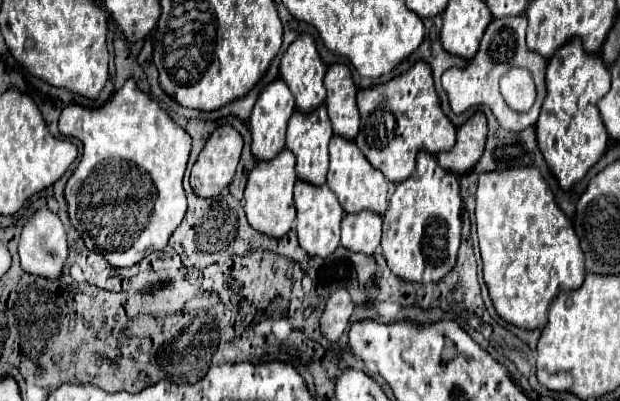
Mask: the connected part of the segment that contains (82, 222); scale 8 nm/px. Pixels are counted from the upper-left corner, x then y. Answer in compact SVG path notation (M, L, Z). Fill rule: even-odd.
M129 78L123 88L97 110L77 104L63 108L59 132L83 142L83 158L65 186L65 200L69 206L69 218L85 246L105 256L105 260L115 268L135 266L151 252L163 250L187 210L183 174L191 152L191 136L177 126L157 102L141 92L133 78Z

